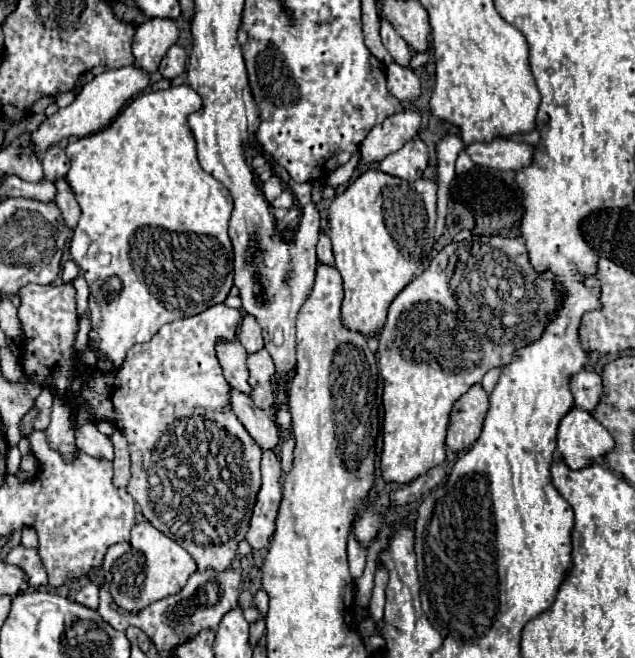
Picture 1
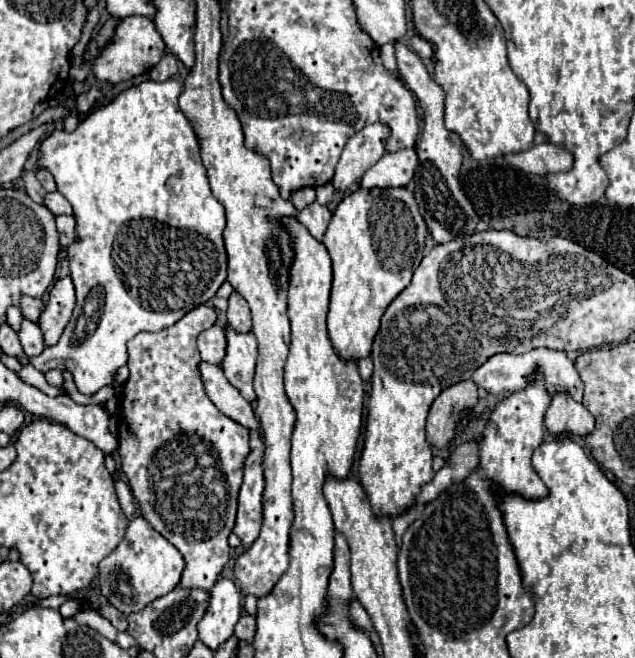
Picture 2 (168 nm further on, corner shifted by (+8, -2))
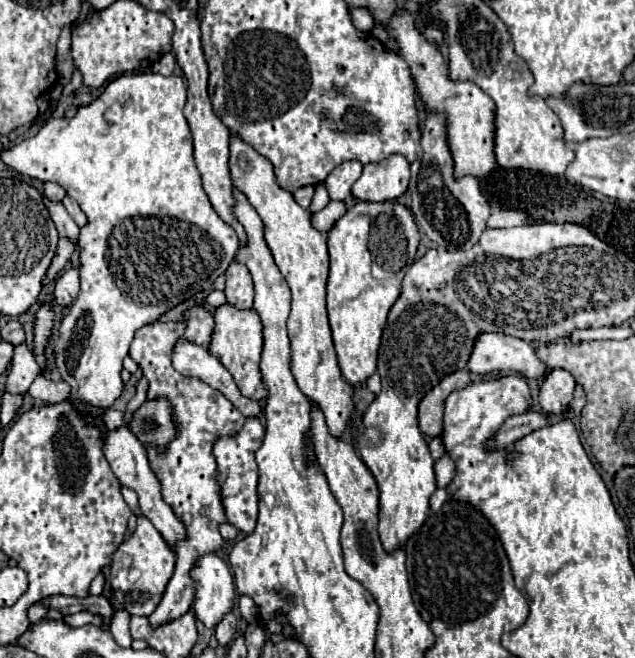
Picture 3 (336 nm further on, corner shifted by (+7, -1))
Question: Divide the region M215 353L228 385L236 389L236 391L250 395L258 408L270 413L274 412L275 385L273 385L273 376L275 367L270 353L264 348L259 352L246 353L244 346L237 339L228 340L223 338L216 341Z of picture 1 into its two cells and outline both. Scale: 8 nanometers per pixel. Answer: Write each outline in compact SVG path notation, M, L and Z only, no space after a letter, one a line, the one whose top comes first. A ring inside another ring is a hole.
M221 338L216 341L215 353L228 385L249 395L251 387L248 384L247 353L242 343L237 339Z
M264 348L259 352L247 353L247 366L249 370L248 384L250 384L250 398L254 404L267 412L275 409L275 373L274 361Z

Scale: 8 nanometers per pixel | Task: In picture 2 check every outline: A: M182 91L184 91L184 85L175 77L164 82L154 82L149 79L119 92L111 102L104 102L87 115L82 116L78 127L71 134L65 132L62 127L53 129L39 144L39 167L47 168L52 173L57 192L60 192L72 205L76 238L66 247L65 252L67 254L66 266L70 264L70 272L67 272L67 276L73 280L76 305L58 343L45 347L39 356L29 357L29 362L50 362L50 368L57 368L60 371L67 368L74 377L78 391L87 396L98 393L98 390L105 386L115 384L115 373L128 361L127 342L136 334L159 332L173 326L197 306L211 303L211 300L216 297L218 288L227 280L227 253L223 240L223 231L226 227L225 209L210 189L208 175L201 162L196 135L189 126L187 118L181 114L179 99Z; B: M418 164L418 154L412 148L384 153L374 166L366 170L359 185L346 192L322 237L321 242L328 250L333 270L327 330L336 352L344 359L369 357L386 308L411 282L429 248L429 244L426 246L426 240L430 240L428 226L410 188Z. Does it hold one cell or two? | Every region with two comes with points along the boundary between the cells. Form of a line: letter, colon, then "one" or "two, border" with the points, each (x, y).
A: one
B: two, border (358, 186), (367, 188), (409, 186)

